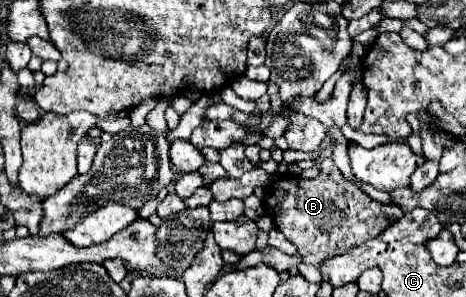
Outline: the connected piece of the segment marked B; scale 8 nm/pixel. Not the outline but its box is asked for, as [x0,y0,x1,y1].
[264,158,404,266]

